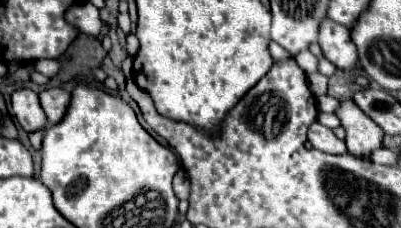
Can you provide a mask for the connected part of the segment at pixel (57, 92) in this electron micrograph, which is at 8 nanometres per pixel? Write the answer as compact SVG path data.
M47 88L47 90L43 90L39 94L39 98L41 98L43 112L47 116L47 122L57 124L63 118L67 106L69 106L71 94L67 90L63 90L63 88Z

